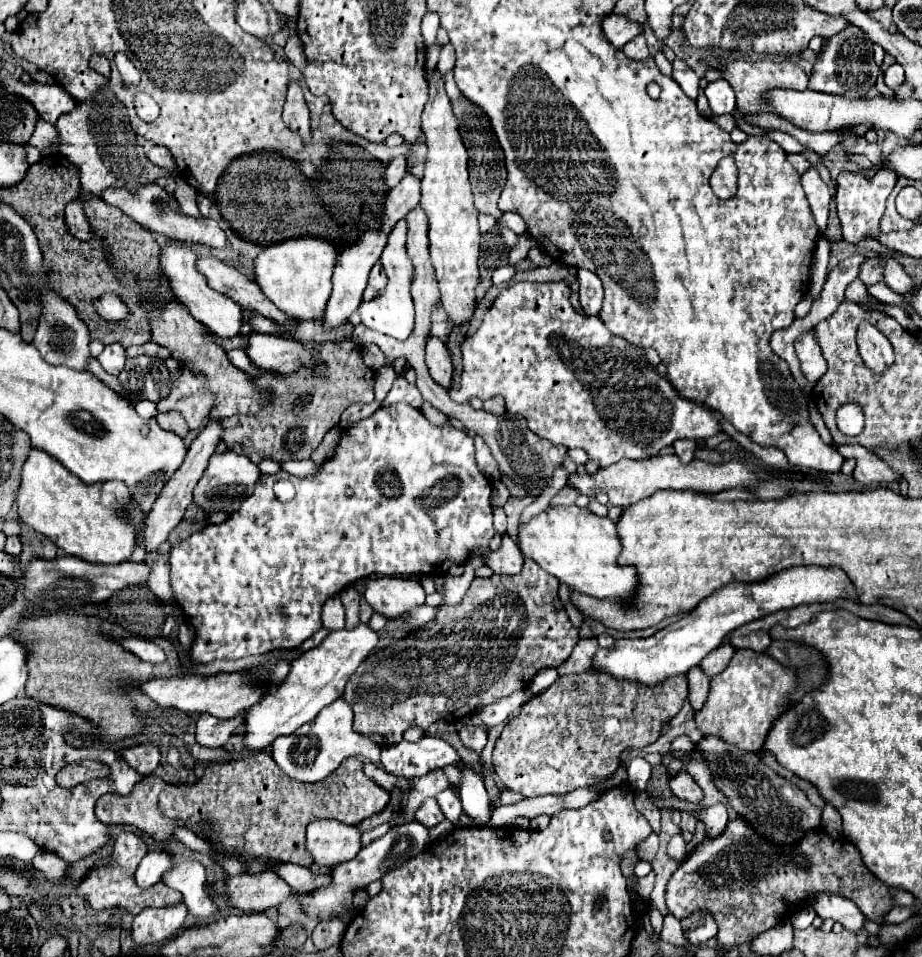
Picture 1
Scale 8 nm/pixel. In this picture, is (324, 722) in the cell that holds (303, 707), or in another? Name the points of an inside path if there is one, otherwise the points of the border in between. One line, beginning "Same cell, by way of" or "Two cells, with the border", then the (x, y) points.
Two cells, with the border (269, 750), (277, 737), (291, 736), (299, 727), (314, 721), (319, 711), (342, 698)

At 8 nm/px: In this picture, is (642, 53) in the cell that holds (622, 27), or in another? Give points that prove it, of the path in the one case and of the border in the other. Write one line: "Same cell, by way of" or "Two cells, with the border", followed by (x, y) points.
Two cells, with the border (622, 49), (629, 41), (631, 41), (631, 39), (634, 39), (635, 37), (638, 37), (639, 35), (643, 34)

